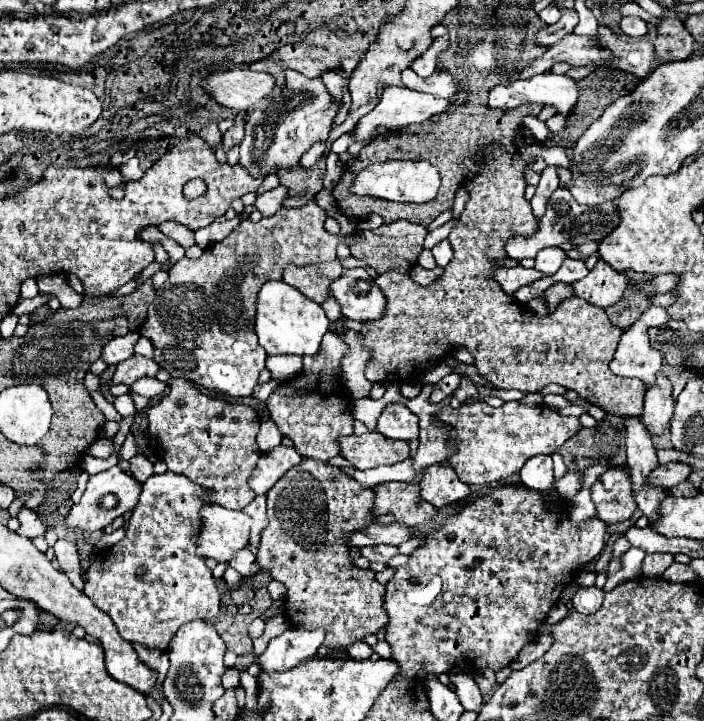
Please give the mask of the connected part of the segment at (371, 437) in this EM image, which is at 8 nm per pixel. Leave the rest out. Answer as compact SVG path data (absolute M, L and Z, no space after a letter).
M366 432L364 436L338 438L342 456L358 470L370 470L384 464L396 464L410 456L408 442L388 440L378 432Z

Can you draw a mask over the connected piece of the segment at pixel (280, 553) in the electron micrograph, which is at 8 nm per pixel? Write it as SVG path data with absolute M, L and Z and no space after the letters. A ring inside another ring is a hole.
M306 458L302 464L290 468L290 470L272 486L272 490L266 494L266 498L268 498L268 526L266 526L266 528L262 530L262 534L260 534L260 544L258 544L258 550L256 550L256 566L258 566L258 570L268 572L268 574L272 576L272 580L276 580L276 582L280 582L280 584L286 586L286 602L284 602L284 608L286 608L286 610L284 610L284 618L286 618L286 622L288 622L290 626L294 626L294 628L304 628L304 630L322 628L322 630L326 632L324 646L330 650L330 654L344 654L344 652L348 652L348 648L350 648L354 642L362 640L364 636L384 632L384 630L386 630L386 622L390 622L390 618L388 618L388 614L386 614L386 610L384 610L386 586L376 580L376 572L374 572L374 570L362 570L362 568L354 566L354 558L350 556L350 544L348 544L348 540L350 540L350 536L352 536L354 530L360 530L360 528L370 526L370 524L374 522L374 518L376 518L374 512L372 512L372 510L374 510L374 490L370 490L370 488L360 488L360 484L358 484L354 478L346 476L340 468L336 468L336 466L332 466L332 464Z

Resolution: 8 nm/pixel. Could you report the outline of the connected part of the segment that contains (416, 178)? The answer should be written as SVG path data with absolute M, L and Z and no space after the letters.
M388 160L384 164L372 164L364 168L356 178L350 188L354 194L364 194L364 196L378 196L384 200L392 202L430 202L440 186L440 176L438 170L424 160L412 162L412 160Z

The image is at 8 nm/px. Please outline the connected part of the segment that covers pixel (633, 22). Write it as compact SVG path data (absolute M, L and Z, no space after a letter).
M624 16L620 22L620 28L626 36L632 36L632 38L642 38L648 32L646 22L638 16Z

